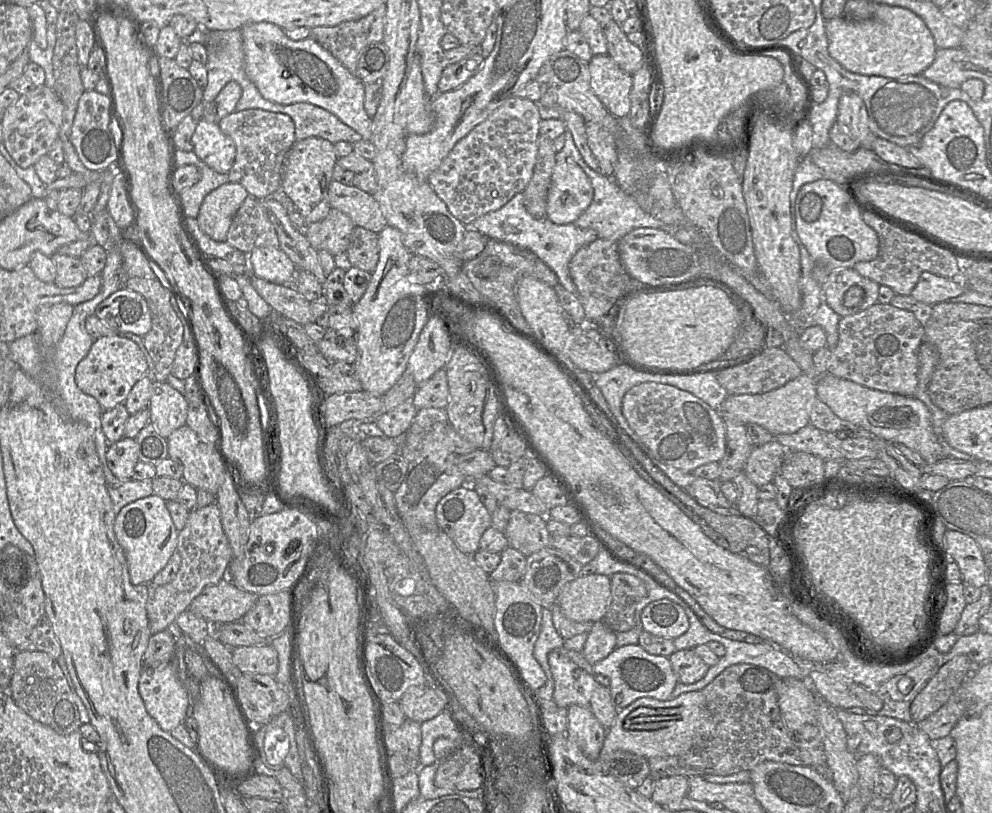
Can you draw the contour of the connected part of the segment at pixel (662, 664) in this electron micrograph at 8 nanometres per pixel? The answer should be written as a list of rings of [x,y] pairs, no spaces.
[[[639,644],[615,648],[606,658],[593,664],[596,674],[609,679],[611,698],[616,709],[622,710],[639,698],[653,698],[659,701],[671,699],[671,694],[678,684],[668,657],[652,655]]]

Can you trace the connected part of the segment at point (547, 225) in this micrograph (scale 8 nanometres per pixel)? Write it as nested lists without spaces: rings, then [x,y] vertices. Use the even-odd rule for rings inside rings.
[[[522,193],[514,195],[500,209],[476,218],[468,228],[473,228],[488,238],[507,242],[533,252],[554,271],[558,283],[573,295],[578,295],[578,292],[569,274],[569,263],[580,248],[598,238],[595,230],[579,228],[574,223],[557,225],[548,218],[535,219],[525,209]]]

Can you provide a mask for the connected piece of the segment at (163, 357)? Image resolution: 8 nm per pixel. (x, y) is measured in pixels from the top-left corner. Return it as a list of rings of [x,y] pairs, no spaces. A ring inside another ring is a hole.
[[[132,277],[126,281],[125,287],[141,294],[146,300],[152,317],[152,327],[144,336],[144,345],[153,360],[148,374],[154,381],[166,381],[171,372],[176,351],[184,339],[184,326],[171,304],[170,292],[156,279]]]

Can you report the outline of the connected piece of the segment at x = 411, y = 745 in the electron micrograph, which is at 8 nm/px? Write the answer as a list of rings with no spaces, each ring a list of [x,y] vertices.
[[[406,719],[399,727],[386,727],[386,745],[389,753],[401,753],[411,761],[419,761],[421,724]]]

